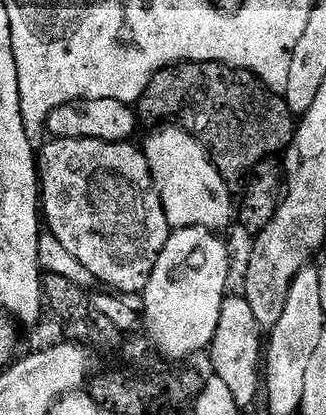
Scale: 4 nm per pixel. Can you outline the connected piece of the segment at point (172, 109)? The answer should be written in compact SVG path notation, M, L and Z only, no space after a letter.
M178 63L164 67L147 85L139 104L139 115L142 120L153 125L176 124L181 130L194 135L205 147L209 160L219 169L225 182L230 185L240 184L259 161L280 156L288 149L293 140L295 116L285 104L284 98L262 83L250 71L241 71L225 63Z

